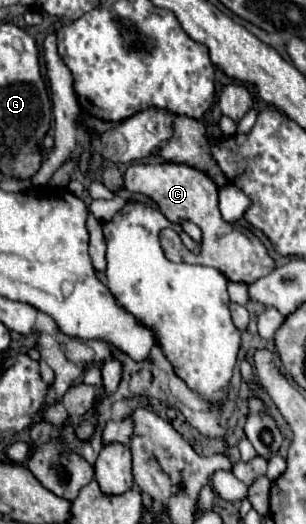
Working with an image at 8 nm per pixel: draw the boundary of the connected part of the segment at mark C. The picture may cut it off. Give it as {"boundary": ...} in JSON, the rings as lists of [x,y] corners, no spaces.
{"boundary":[[[171,162],[149,164],[149,166],[137,164],[137,166],[127,168],[125,188],[129,192],[139,192],[139,194],[149,196],[159,206],[161,214],[167,220],[171,220],[175,224],[177,224],[177,220],[189,220],[201,228],[203,242],[201,242],[199,254],[187,254],[187,248],[181,242],[163,242],[163,250],[165,250],[167,258],[171,258],[173,262],[213,266],[221,274],[225,274],[231,282],[245,282],[245,284],[255,282],[257,278],[269,274],[275,268],[273,258],[267,254],[265,246],[257,238],[253,238],[253,240],[247,238],[245,234],[241,234],[239,230],[235,230],[229,222],[225,222],[221,218],[219,208],[217,208],[217,186],[213,184],[213,180],[207,174],[203,174],[191,166],[171,164]]]}

